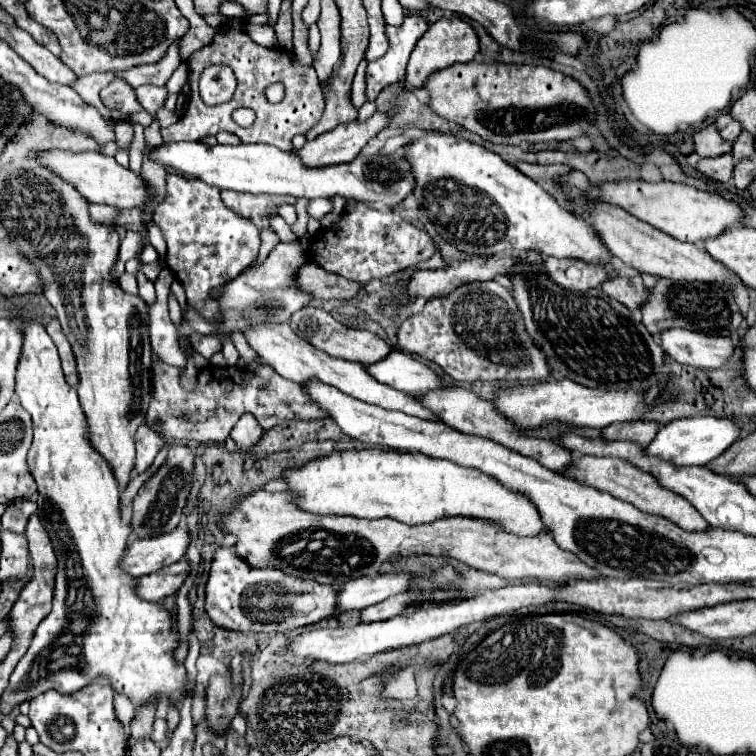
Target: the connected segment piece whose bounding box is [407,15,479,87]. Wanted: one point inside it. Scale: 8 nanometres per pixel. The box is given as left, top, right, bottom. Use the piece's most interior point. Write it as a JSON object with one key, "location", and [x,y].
{"location":[450,40]}

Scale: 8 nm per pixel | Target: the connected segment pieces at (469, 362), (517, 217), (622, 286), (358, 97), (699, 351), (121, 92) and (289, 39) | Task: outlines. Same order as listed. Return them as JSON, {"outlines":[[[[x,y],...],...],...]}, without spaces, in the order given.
{"outlines":[[[[479,281],[479,287],[457,287],[451,295],[443,299],[431,299],[425,303],[423,311],[405,319],[397,333],[395,349],[405,349],[417,353],[427,361],[439,365],[449,377],[457,383],[475,383],[475,381],[541,381],[549,375],[549,367],[543,351],[539,351],[531,337],[525,331],[523,319],[519,323],[519,309],[511,293],[501,287],[497,281]]],[[[425,131],[405,145],[405,159],[415,175],[413,197],[437,231],[443,227],[443,241],[467,255],[495,255],[501,251],[519,253],[527,249],[553,257],[575,257],[587,263],[609,263],[609,251],[597,233],[567,207],[557,203],[533,179],[503,161],[497,153],[463,141],[451,133]]],[[[615,275],[615,277],[607,279],[601,287],[611,299],[617,299],[619,303],[623,303],[629,309],[639,309],[647,301],[647,295],[649,295],[647,287],[643,285],[639,275],[633,277],[633,283],[629,277]]],[[[366,59],[361,60],[352,84],[351,101],[356,109],[359,109],[367,100],[365,95],[365,73],[367,64]]],[[[667,329],[659,333],[663,351],[677,363],[715,369],[733,355],[733,341],[729,337],[711,337],[689,329]]],[[[113,79],[101,91],[101,99],[103,99],[103,103],[107,107],[119,109],[123,113],[137,113],[137,111],[141,111],[141,105],[135,99],[135,89],[129,87],[129,83],[125,83],[123,79]]],[[[291,1],[281,3],[281,13],[275,23],[275,35],[279,47],[285,51],[293,51],[293,21],[291,21]]]]}

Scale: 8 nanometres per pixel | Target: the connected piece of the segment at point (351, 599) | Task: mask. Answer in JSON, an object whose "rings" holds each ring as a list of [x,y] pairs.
{"rings":[[[377,575],[377,579],[349,579],[347,583],[335,587],[339,613],[361,611],[363,607],[381,603],[387,597],[399,595],[407,589],[407,575]]]}

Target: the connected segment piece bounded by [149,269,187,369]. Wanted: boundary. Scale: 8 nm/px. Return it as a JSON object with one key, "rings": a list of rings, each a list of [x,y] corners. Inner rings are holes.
{"rings":[[[163,269],[155,281],[157,301],[151,305],[151,327],[149,327],[151,347],[153,347],[153,353],[161,357],[161,361],[167,361],[169,365],[185,369],[187,359],[179,351],[177,329],[173,327],[169,319],[169,311],[167,311],[167,295],[169,295],[171,281],[173,281],[173,275],[167,269]]]}

